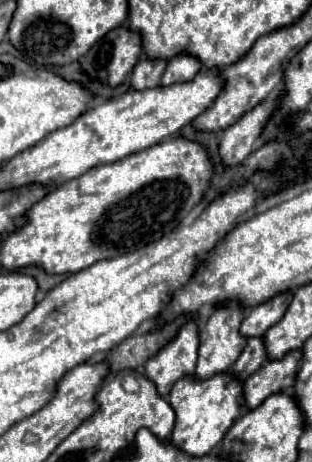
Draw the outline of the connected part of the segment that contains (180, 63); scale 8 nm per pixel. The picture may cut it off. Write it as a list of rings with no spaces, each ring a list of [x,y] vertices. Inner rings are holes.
[[[178,55],[178,57],[168,61],[168,67],[166,67],[164,77],[162,77],[162,85],[192,81],[200,69],[202,69],[200,61],[194,59],[192,55]]]

